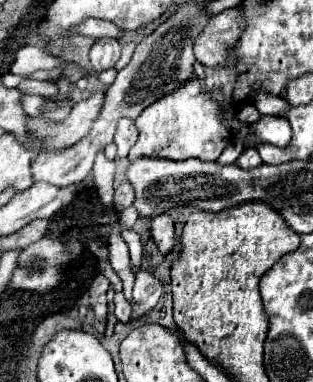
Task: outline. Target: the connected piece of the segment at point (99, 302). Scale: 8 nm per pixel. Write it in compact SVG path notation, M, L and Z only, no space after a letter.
M97 276L89 288L91 294L91 310L95 312L97 318L107 318L107 290L109 290L109 280L105 276Z

